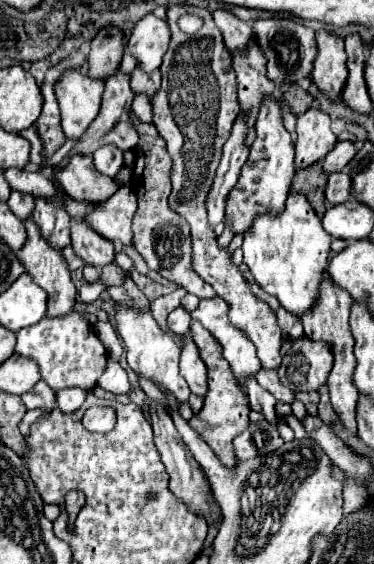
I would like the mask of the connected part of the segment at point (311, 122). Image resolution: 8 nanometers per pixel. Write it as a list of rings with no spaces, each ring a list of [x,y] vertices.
[[[308,109],[298,119],[296,133],[296,169],[318,163],[336,143],[336,135],[330,131],[330,117],[316,109]]]

